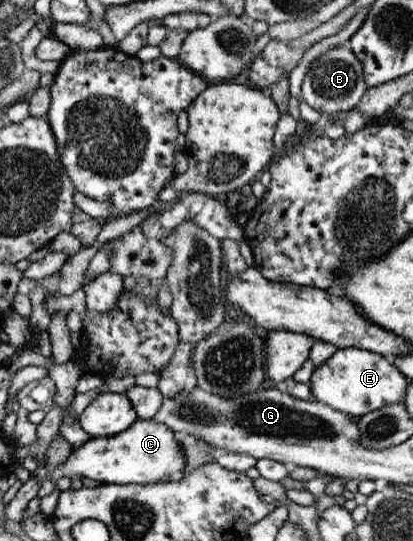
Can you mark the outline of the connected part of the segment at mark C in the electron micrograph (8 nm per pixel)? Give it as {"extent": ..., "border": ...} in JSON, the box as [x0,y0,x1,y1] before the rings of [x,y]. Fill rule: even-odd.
{"extent":[47,419,184,485],"border":[[[136,419],[123,432],[108,437],[90,437],[82,445],[72,447],[71,452],[63,462],[48,470],[47,477],[52,482],[56,482],[60,477],[71,479],[88,477],[88,479],[93,479],[101,485],[155,484],[168,482],[170,476],[174,477],[178,472],[181,472],[184,464],[183,451],[171,429],[168,429],[164,424],[156,423],[152,419]]]}

